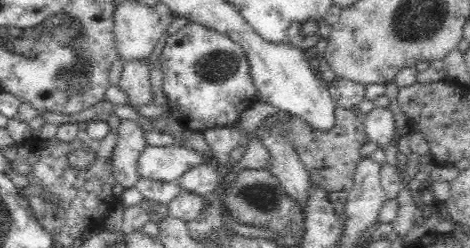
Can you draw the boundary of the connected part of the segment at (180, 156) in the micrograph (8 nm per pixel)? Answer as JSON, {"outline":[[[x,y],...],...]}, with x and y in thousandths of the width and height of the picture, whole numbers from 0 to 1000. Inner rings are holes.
{"outline":[[[383,585],[321,589],[306,597],[291,649],[296,710],[328,730],[374,734],[413,669],[443,653],[445,633]]]}

